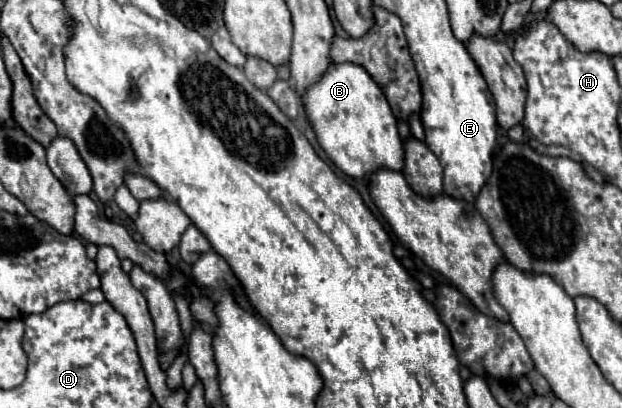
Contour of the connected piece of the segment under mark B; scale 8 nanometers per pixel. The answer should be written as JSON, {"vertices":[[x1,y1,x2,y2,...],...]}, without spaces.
{"vertices":[[331,62,321,80,301,94,301,102,319,146,347,176,363,182,367,172,379,168,399,172,403,168,403,142,397,132,397,120,383,90,363,66,353,62]]}

